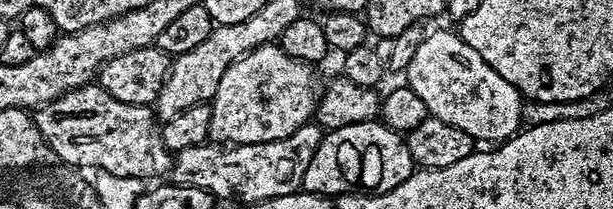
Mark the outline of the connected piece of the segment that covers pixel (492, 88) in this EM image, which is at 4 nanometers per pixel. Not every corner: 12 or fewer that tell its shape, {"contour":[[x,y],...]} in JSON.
{"contour":[[434,30],[404,71],[427,115],[482,144],[523,125],[522,94]]}

